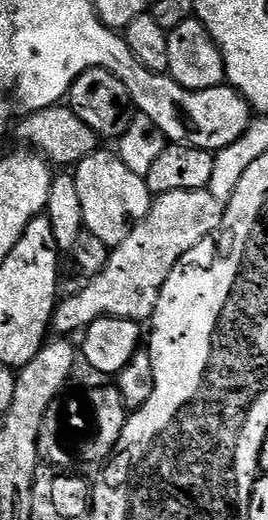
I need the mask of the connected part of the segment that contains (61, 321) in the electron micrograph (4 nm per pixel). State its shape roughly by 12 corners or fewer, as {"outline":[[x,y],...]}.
{"outline":[[206,189],[154,196],[50,330],[150,320],[174,267],[223,226]]}

